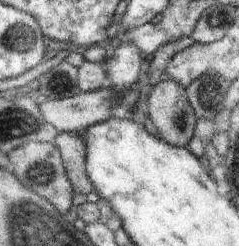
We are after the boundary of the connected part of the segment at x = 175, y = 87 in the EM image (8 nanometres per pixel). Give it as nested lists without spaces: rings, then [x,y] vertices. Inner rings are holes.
[[[171,80],[158,81],[149,91],[147,117],[160,131],[162,141],[178,147],[187,147],[197,122],[185,89]]]

